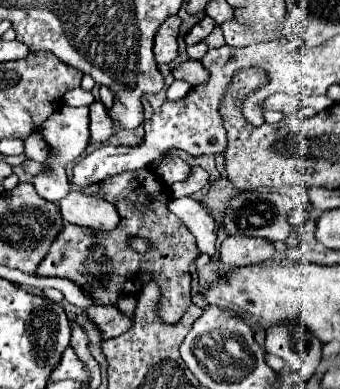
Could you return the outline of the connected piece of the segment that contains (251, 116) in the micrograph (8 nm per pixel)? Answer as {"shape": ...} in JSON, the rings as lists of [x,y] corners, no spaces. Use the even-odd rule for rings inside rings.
{"shape":[[[261,88],[257,90],[257,92],[251,92],[245,100],[243,100],[243,116],[245,116],[245,120],[249,122],[249,124],[253,124],[253,126],[261,126],[265,120],[263,120],[263,112],[261,112],[261,108],[259,108],[259,102],[257,102],[257,94],[261,92]]]}

